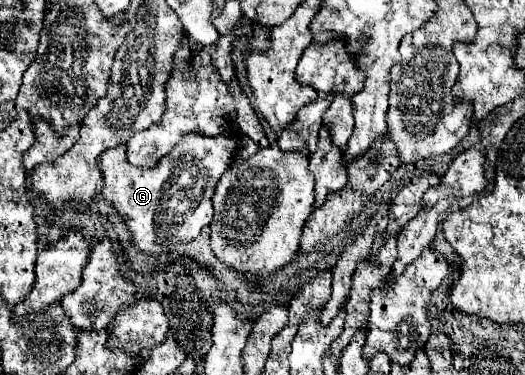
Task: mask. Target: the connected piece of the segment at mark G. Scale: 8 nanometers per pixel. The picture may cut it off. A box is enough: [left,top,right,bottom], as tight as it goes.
[99,131,239,257]

